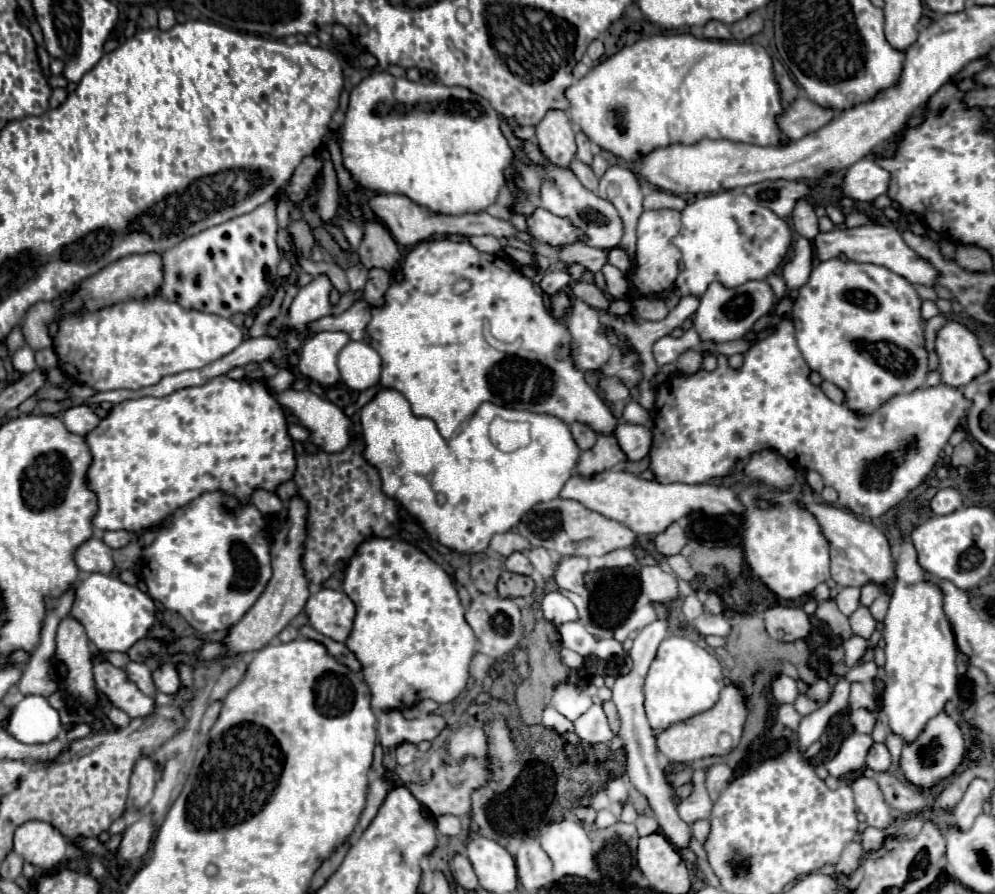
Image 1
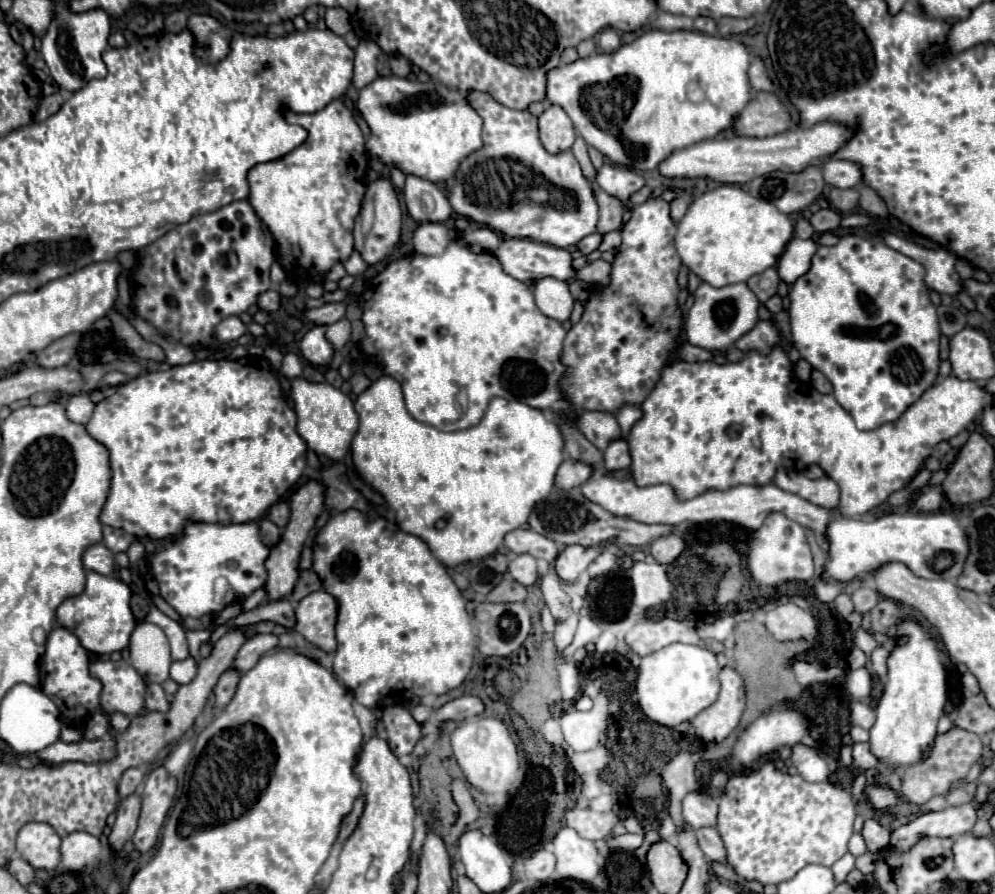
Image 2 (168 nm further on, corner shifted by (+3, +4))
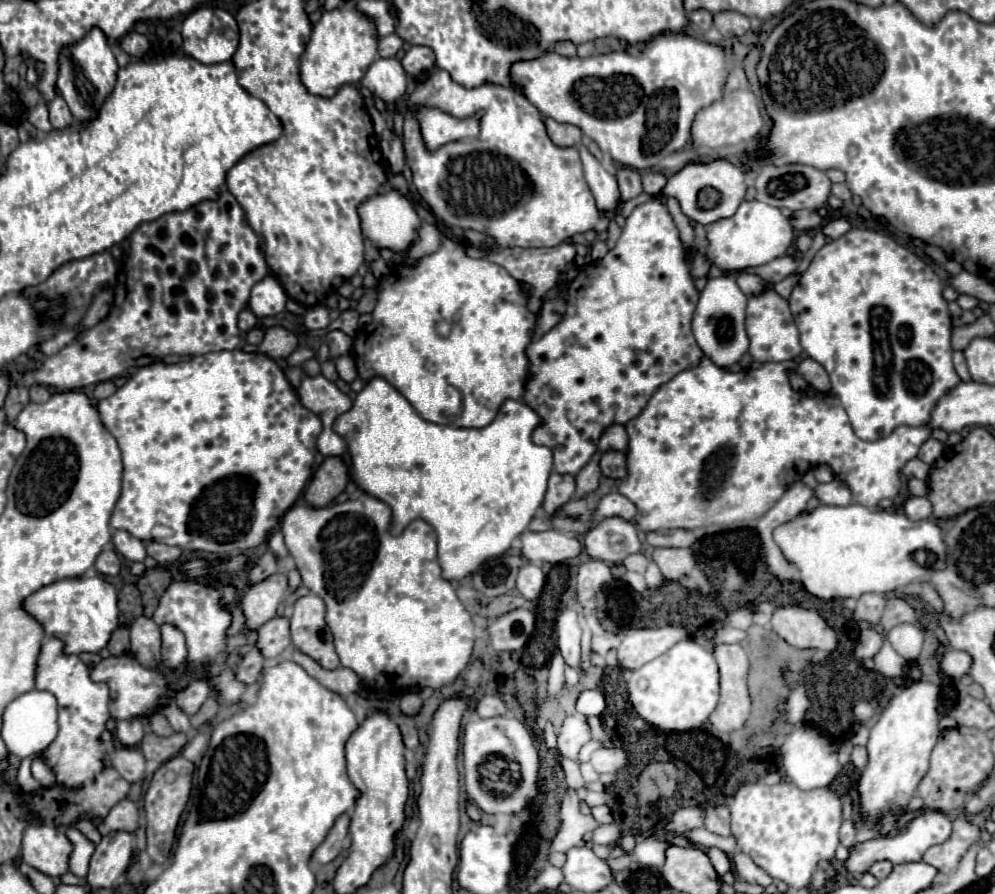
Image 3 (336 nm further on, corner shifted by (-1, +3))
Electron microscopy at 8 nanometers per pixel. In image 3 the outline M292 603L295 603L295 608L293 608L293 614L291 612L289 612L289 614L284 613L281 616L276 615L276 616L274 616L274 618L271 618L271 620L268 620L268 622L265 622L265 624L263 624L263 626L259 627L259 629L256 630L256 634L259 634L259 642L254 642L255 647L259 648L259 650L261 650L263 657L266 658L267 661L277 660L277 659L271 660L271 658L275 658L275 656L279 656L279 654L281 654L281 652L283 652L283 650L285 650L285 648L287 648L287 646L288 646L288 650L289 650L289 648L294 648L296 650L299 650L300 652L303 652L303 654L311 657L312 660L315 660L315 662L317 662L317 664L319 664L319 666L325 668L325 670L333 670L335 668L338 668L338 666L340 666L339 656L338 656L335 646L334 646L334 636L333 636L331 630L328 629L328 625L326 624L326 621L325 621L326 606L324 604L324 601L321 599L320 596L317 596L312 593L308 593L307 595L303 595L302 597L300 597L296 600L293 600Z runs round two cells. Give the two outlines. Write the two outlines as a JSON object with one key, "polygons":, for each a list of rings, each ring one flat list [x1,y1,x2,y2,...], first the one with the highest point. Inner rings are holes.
{"polygons":[[[308,593,293,600,292,603,295,603,295,608,293,608,293,614,289,612,291,648,311,657,325,670,338,668,340,666,339,656,334,646,334,636,325,621,326,606,324,601,320,596]],[[284,613,281,616,274,616,268,622,265,622,263,626,259,627,256,630,256,634,259,634,259,642,254,642,256,648,261,650,263,657,266,658,267,661,275,661,277,659,271,660,271,658,275,658,275,656,279,656,285,648,288,646,291,648,291,635,290,635,290,617,289,614]]]}

